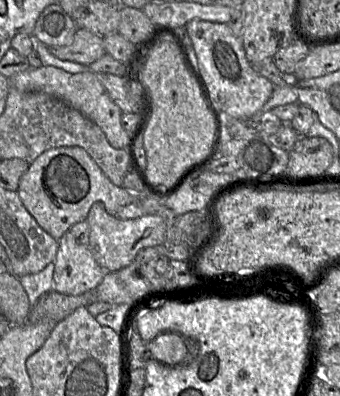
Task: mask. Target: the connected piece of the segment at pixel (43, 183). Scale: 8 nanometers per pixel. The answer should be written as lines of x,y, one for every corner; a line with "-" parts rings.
63,146
44,151
29,164
16,191
39,226
56,240
72,225
86,220
95,202
102,202
106,211
116,216
119,209
135,201
137,196
145,196
145,193
134,194
122,186
114,185
90,155
79,146

